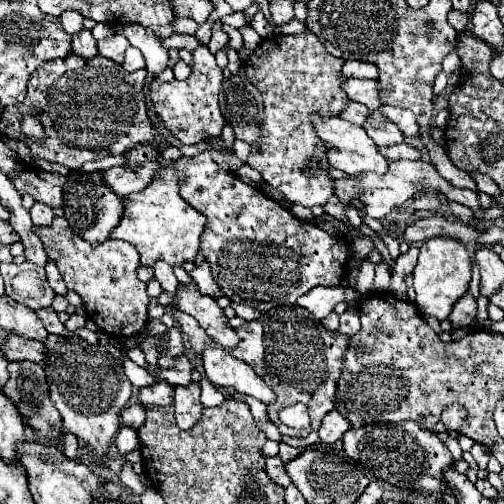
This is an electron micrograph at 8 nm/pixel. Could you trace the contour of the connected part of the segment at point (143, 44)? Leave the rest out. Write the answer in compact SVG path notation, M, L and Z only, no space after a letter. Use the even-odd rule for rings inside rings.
M118 26L122 36L128 38L130 46L138 48L146 60L146 70L158 78L158 74L168 66L168 52L162 48L160 40L154 36L150 28L144 26Z

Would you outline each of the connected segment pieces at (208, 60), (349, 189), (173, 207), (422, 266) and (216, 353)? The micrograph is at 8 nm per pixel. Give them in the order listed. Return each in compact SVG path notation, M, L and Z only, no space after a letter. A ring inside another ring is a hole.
M198 46L194 52L194 66L192 74L184 82L160 82L152 80L150 84L150 98L156 108L156 114L164 122L164 126L176 136L182 144L198 144L206 136L220 136L222 126L226 124L220 104L218 104L218 94L222 90L222 68L216 64L214 54L208 50L208 46Z
M410 160L390 162L388 172L382 174L382 176L380 174L374 174L374 172L368 172L364 176L352 176L348 180L336 180L334 192L336 192L336 196L342 202L350 202L350 200L358 198L366 206L366 216L384 218L386 214L390 214L390 210L398 208L402 202L406 202L408 198L416 196L416 192L422 192L426 188L432 188L432 190L444 194L448 200L460 202L460 204L464 204L464 206L468 206L472 210L478 210L480 208L478 194L474 190L460 190L460 188L450 186L448 180L442 180L442 176L438 176L438 170L434 168L434 164L424 162L424 160L416 160L416 162L410 162ZM358 192L362 192L362 196L356 196Z
M166 162L158 176L140 192L134 192L126 198L126 208L120 218L120 224L112 230L112 238L120 238L136 246L142 266L154 266L156 260L164 260L170 266L194 262L200 250L200 236L206 228L206 216L196 208L190 208L178 192L178 174L174 162Z
M430 238L422 242L418 264L412 272L414 276L414 290L416 290L416 306L422 314L436 316L438 320L446 320L456 304L468 290L472 272L472 260L468 250L462 242L452 238Z
M208 340L202 352L204 372L216 388L234 388L240 394L250 394L264 404L276 400L276 394L266 386L266 382L242 360L226 352L218 342Z

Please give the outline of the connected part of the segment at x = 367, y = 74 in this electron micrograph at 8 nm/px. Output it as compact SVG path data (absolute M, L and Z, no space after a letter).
M348 60L342 68L342 74L346 78L378 78L378 68L368 62L358 62L358 60Z

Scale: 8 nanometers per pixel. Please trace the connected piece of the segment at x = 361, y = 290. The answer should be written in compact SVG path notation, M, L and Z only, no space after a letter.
M364 262L358 274L358 284L356 284L356 292L358 294L368 294L372 290L372 280L374 280L374 266L372 262Z

